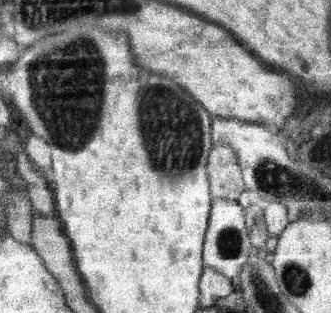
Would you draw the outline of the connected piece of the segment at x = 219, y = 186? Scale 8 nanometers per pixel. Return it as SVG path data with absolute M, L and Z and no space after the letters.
M213 145L207 169L214 199L238 200L238 196L248 190L237 152L230 145Z

